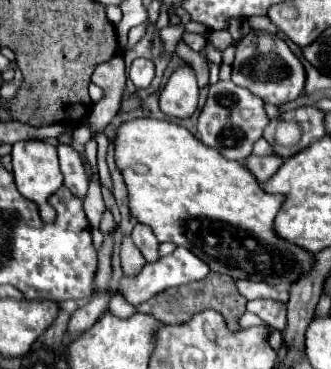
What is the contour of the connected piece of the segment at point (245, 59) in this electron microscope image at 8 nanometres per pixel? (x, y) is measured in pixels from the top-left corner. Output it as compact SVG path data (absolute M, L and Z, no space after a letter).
M247 35L239 41L235 61L233 61L233 73L231 79L235 85L249 89L253 95L263 99L265 103L271 105L283 105L289 101L295 101L305 87L305 69L301 61L291 53L285 41L281 41L281 57L277 55L259 55L257 47L253 45L253 37Z

